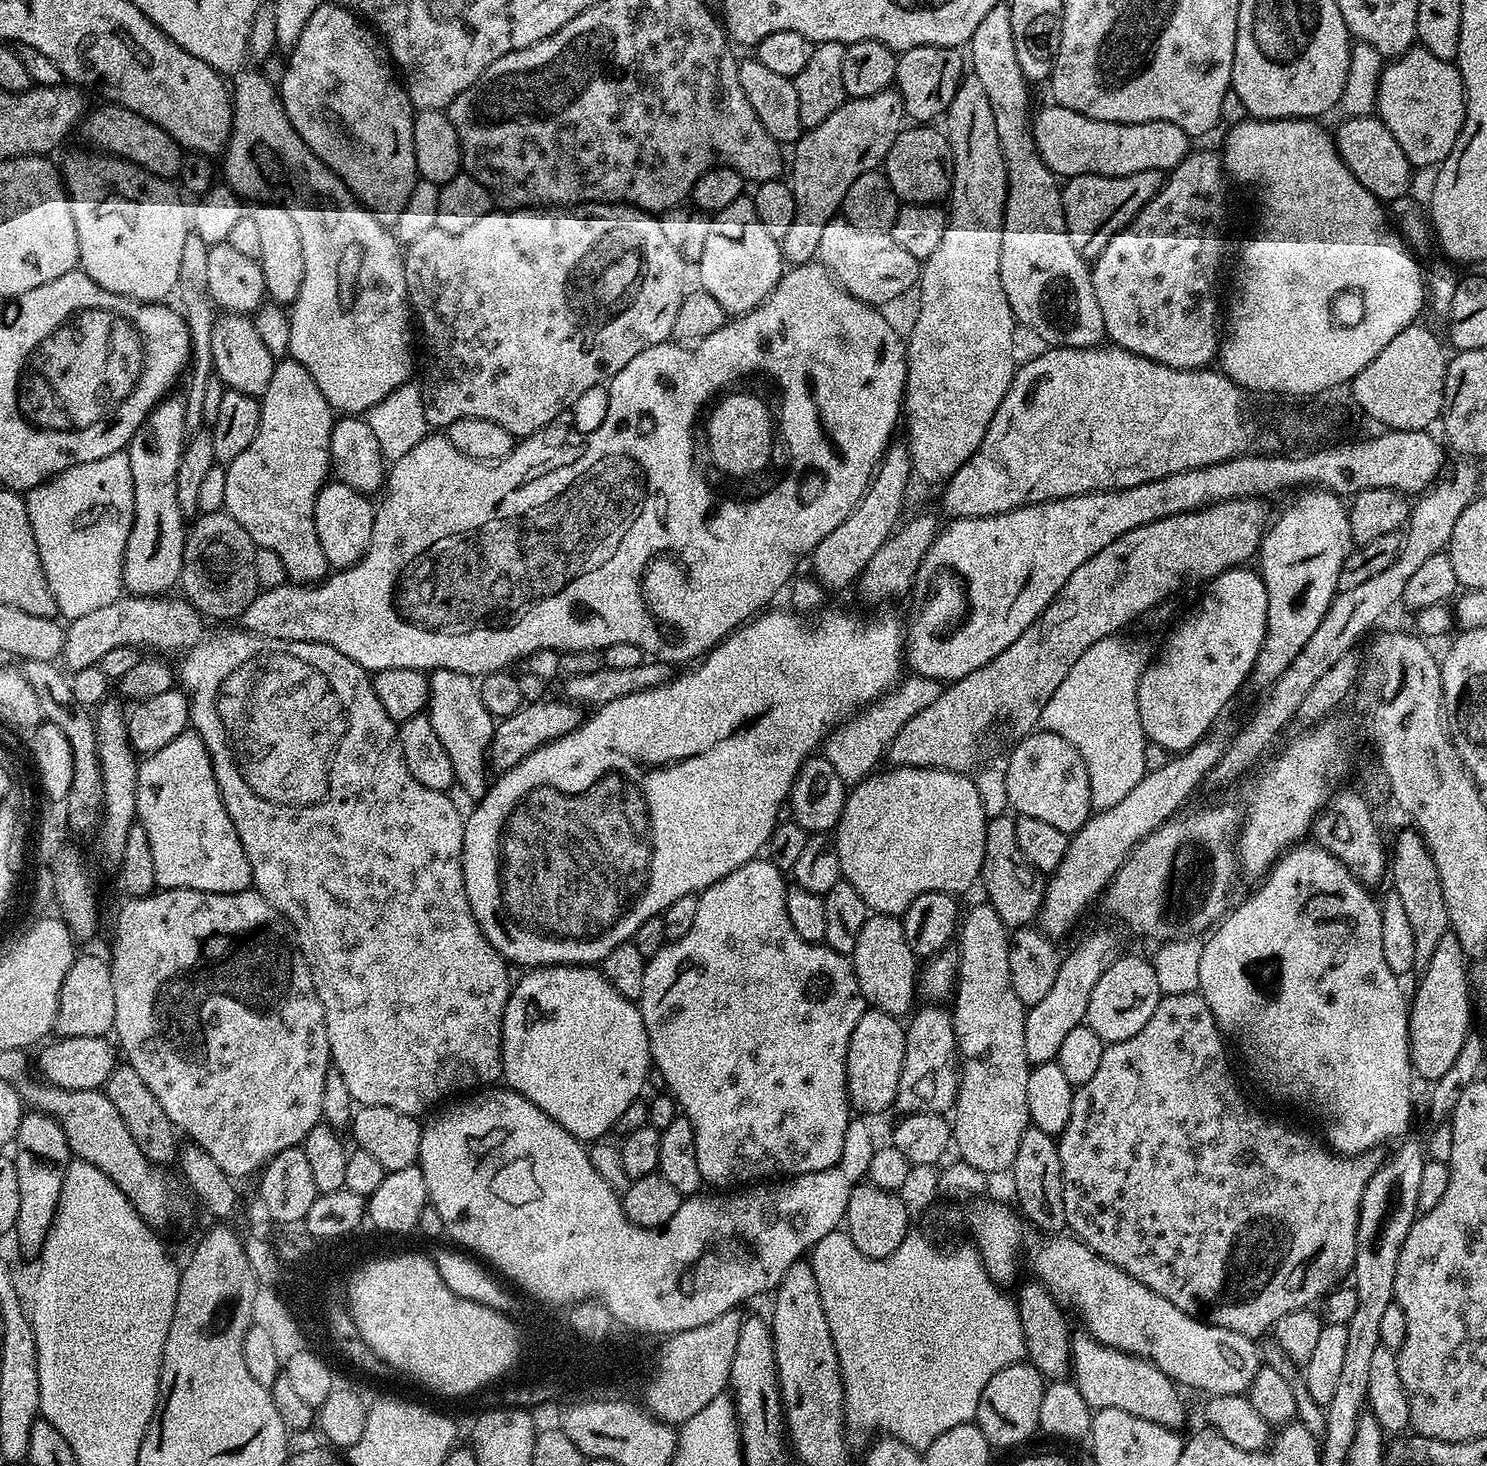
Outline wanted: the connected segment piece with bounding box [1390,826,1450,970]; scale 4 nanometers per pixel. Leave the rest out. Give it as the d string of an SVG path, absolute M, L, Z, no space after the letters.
M1405 827L1405 832L1396 836L1396 846L1390 850L1390 880L1396 891L1398 907L1410 921L1414 954L1413 969L1423 970L1434 955L1438 941L1450 931L1446 914L1446 898L1442 898L1442 878L1438 878L1438 866L1434 866L1434 858L1415 828Z

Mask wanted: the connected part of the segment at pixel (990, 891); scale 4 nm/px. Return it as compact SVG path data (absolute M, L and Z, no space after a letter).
M995 816L986 826L986 854L982 862L980 880L984 884L987 903L998 910L998 918L1010 930L1031 925L1040 915L1044 901L1044 885L1041 873L1026 862L1022 850L1018 850L1018 837L1014 831L1015 819L1008 816Z

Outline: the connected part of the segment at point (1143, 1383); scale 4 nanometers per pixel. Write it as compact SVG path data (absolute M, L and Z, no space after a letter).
M1076 1334L1072 1338L1070 1376L1078 1386L1082 1398L1086 1398L1093 1410L1124 1408L1138 1418L1146 1418L1146 1422L1154 1422L1173 1430L1183 1429L1184 1400L1180 1397L1181 1389L1149 1360L1131 1356L1122 1350L1114 1350L1087 1334Z

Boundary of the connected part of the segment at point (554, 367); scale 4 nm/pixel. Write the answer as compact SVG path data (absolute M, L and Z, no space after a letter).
M589 202L571 210L493 210L477 224L462 230L462 234L446 234L446 230L437 227L426 230L426 234L406 245L404 269L408 302L419 335L420 332L424 335L424 380L419 385L429 429L447 430L458 418L486 418L510 430L512 436L523 438L547 424L557 423L571 404L578 403L591 388L611 381L630 358L671 337L678 306L682 306L682 298L690 291L688 268L689 261L680 253L678 245L667 240L659 219L653 213L627 204Z

